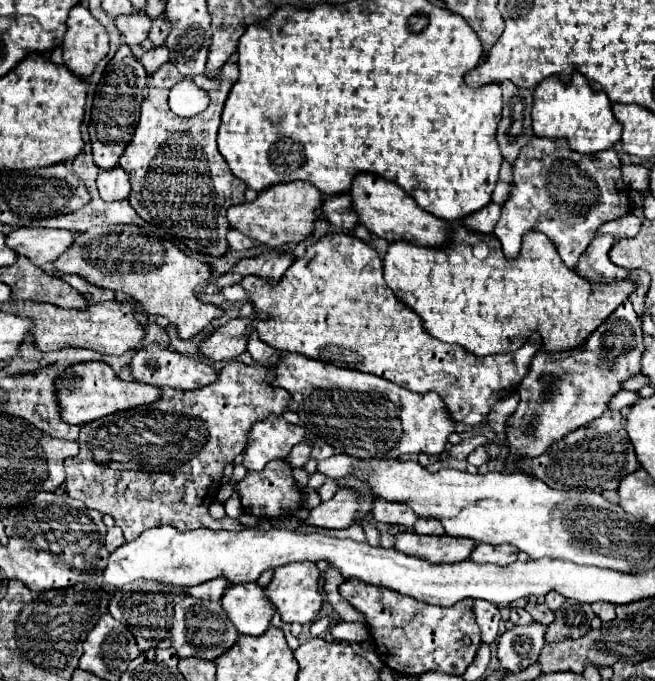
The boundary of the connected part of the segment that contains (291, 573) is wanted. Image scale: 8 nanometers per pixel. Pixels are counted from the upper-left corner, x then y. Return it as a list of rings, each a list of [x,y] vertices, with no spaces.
[[[287,564],[283,568],[275,570],[275,576],[271,584],[267,586],[267,596],[275,604],[275,608],[281,614],[281,620],[291,624],[311,624],[323,604],[323,598],[319,594],[319,568],[317,564]]]

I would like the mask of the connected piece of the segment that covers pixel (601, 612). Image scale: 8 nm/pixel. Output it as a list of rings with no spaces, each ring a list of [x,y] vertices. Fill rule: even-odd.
[[[595,602],[595,604],[593,604],[593,612],[595,612],[603,622],[611,622],[611,620],[615,620],[615,604]]]

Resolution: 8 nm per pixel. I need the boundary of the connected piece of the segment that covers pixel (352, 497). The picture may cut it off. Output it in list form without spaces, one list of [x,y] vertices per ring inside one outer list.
[[[339,488],[337,494],[329,502],[321,502],[317,508],[313,508],[307,516],[304,524],[317,526],[317,528],[329,528],[329,530],[341,530],[353,524],[357,518],[357,508],[359,508],[361,498],[349,490],[349,488]]]

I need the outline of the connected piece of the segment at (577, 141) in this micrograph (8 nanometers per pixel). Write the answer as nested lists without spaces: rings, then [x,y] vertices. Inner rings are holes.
[[[579,72],[573,74],[573,80],[565,86],[557,76],[549,76],[537,84],[533,90],[533,132],[535,136],[557,140],[565,138],[569,148],[579,154],[597,154],[601,150],[613,148],[621,140],[621,126],[617,124],[611,102],[603,92],[595,92],[587,78]]]

